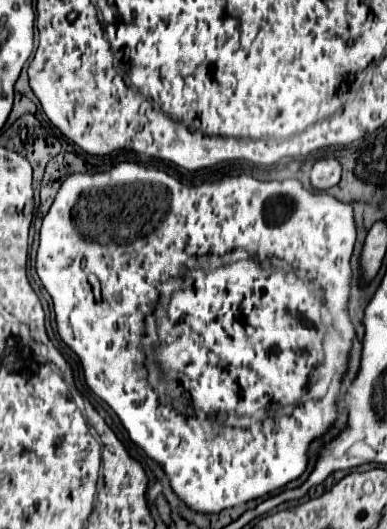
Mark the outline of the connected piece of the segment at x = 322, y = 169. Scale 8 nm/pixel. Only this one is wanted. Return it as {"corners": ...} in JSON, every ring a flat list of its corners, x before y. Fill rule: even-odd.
{"corners":[[319,159,309,173,311,187,319,191,337,185,339,179,341,179,341,165,337,159]]}

